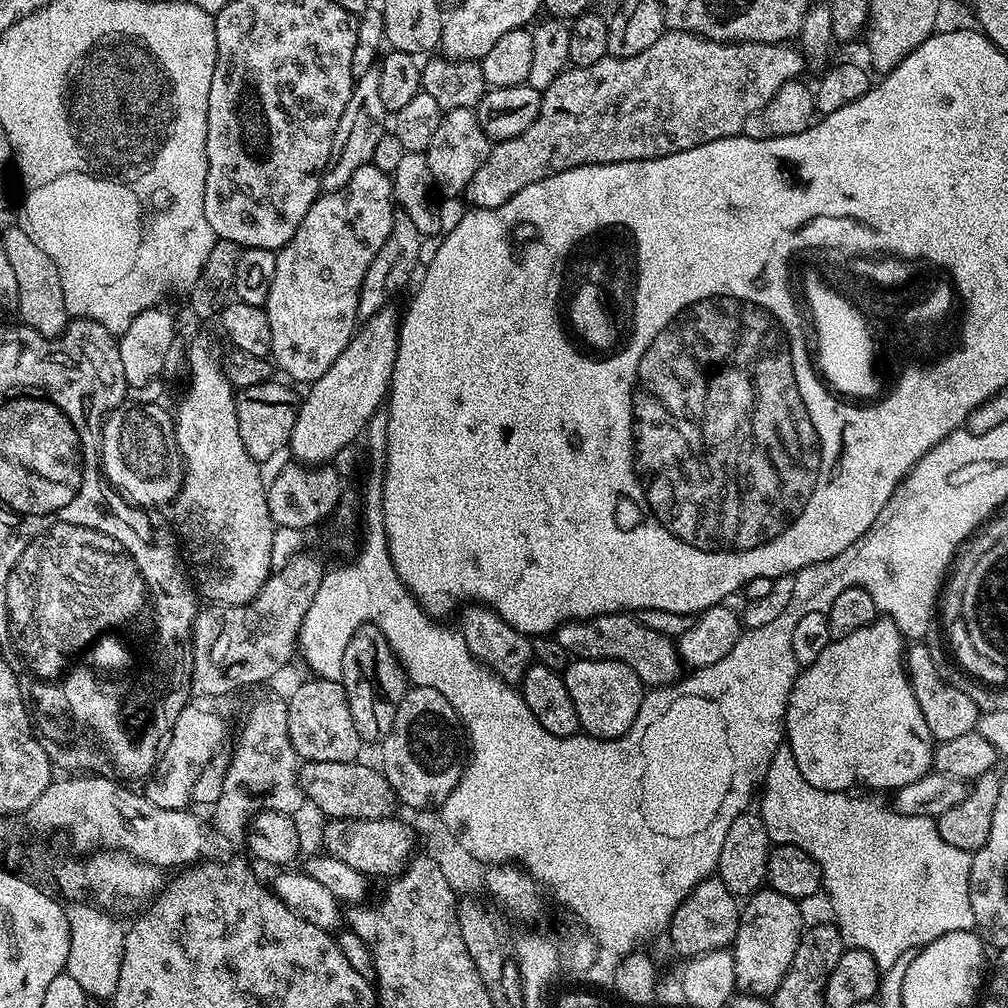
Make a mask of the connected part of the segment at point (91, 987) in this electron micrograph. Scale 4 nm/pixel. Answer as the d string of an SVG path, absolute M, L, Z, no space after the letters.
M95 903L68 904L68 925L70 926L70 954L67 971L89 998L96 996L107 1001L118 986L120 963L124 957L124 932L116 929L116 918Z

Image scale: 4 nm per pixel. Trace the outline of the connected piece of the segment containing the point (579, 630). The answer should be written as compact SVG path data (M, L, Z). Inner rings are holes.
M610 612L607 616L592 616L589 620L569 620L563 625L559 639L569 657L577 660L617 660L630 666L630 670L634 670L646 686L675 684L682 676L682 661L673 637L642 626L639 619L628 614Z

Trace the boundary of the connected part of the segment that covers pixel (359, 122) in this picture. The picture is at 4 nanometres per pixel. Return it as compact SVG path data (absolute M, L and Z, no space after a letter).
M373 70L354 81L350 102L346 102L338 130L334 130L334 146L330 146L330 158L320 173L321 193L341 192L362 165L372 163L374 149L386 134L384 119L389 119L390 116L386 106L382 106L382 94L378 91L379 77L379 71Z

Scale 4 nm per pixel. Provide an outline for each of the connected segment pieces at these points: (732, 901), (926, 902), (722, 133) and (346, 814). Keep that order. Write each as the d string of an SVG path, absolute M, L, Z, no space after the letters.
M713 874L683 900L678 910L674 910L666 929L666 936L672 939L673 950L684 956L683 958L727 949L736 938L736 931L740 925L740 909L737 897L720 881L719 875Z
M786 746L776 749L774 758L770 758L770 766L766 770L762 781L762 791L758 796L758 804L760 800L760 808L758 807L758 815L760 821L766 826L766 834L769 841L773 845L793 844L798 846L806 854L810 854L810 858L820 867L820 875L822 877L823 887L828 888L828 896L832 899L832 912L834 923L840 929L840 936L843 938L845 945L860 948L863 952L868 952L870 958L874 958L874 962L881 970L888 969L894 965L894 962L901 957L902 952L911 948L921 949L925 944L929 944L931 940L938 939L942 934L952 932L971 931L976 925L974 918L973 906L970 904L969 896L969 878L972 869L971 853L960 850L956 846L951 846L942 838L942 834L938 834L936 829L936 820L931 816L903 816L896 811L895 807L879 804L875 800L875 795L860 794L857 800L851 800L848 792L827 792L826 790L818 790L814 786L810 786L810 782L806 782L806 778L802 778L802 770L798 770L798 762L794 762L794 754Z
M665 30L649 49L642 50L640 54L634 54L633 57L607 55L603 60L594 62L594 66L589 68L569 67L567 70L561 71L550 82L549 88L542 92L538 118L534 118L534 122L528 129L514 138L493 143L492 152L486 158L486 162L482 162L482 166L478 166L478 174L474 174L474 178L470 178L468 183L466 197L468 196L469 205L472 208L497 208L506 202L510 202L510 198L514 194L518 194L518 190L526 190L526 186L530 186L534 182L542 182L554 174L565 172L571 168L580 168L583 164L617 164L618 162L630 162L631 160L653 160L654 158L685 152L686 150L694 150L698 146L722 138L739 136L743 133L746 118L750 118L750 114L754 114L754 110L762 110L762 106L766 106L766 102L770 102L770 98L774 98L774 94L778 94L780 87L786 82L797 79L801 75L800 71L803 70L804 64L806 65L805 53L799 47L788 42L782 44L721 42L707 40L705 36L696 36L692 32Z
M303 761L299 765L300 788L309 805L313 804L324 818L334 820L377 820L393 815L398 808L398 797L379 767L350 762Z

